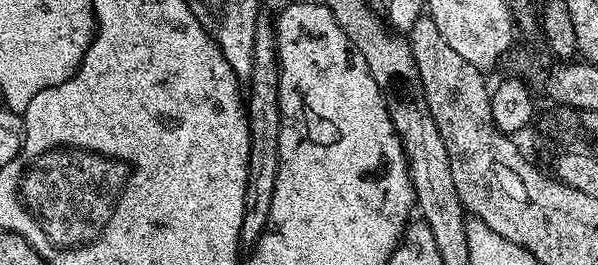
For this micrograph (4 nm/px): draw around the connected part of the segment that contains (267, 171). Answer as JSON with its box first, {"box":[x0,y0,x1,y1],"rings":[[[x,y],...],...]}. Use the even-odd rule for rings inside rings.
{"box":[240,22,278,246],"rings":[[[266,22],[259,23],[254,43],[254,74],[249,81],[248,123],[250,150],[248,152],[248,182],[244,188],[244,222],[240,222],[241,243],[253,246],[266,231],[268,214],[272,210],[272,190],[276,190],[278,173],[278,50],[274,43],[274,29]]]}

